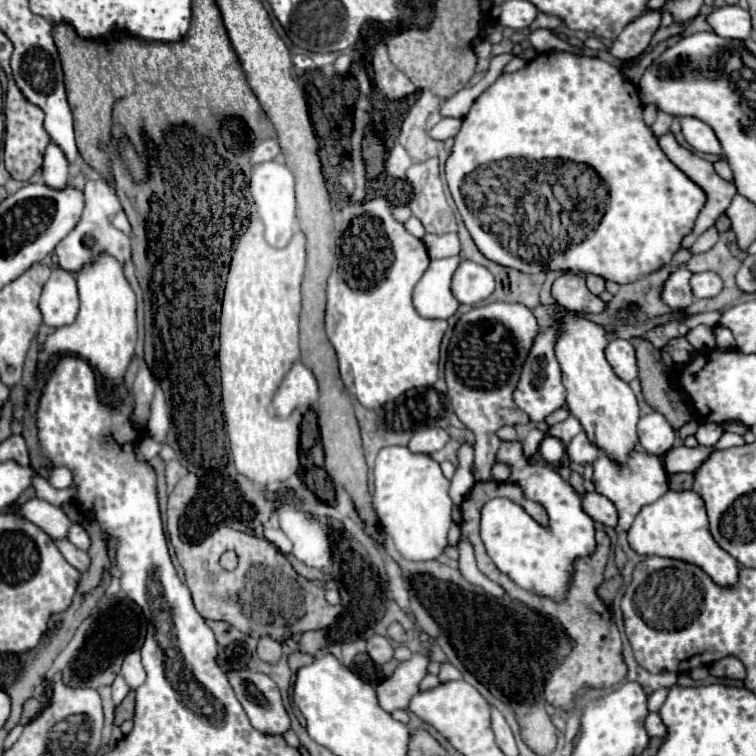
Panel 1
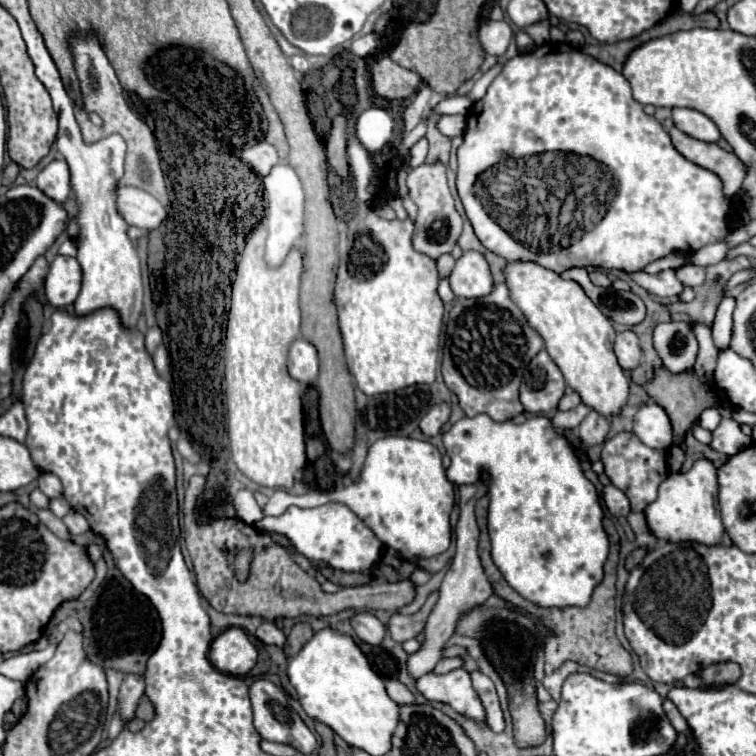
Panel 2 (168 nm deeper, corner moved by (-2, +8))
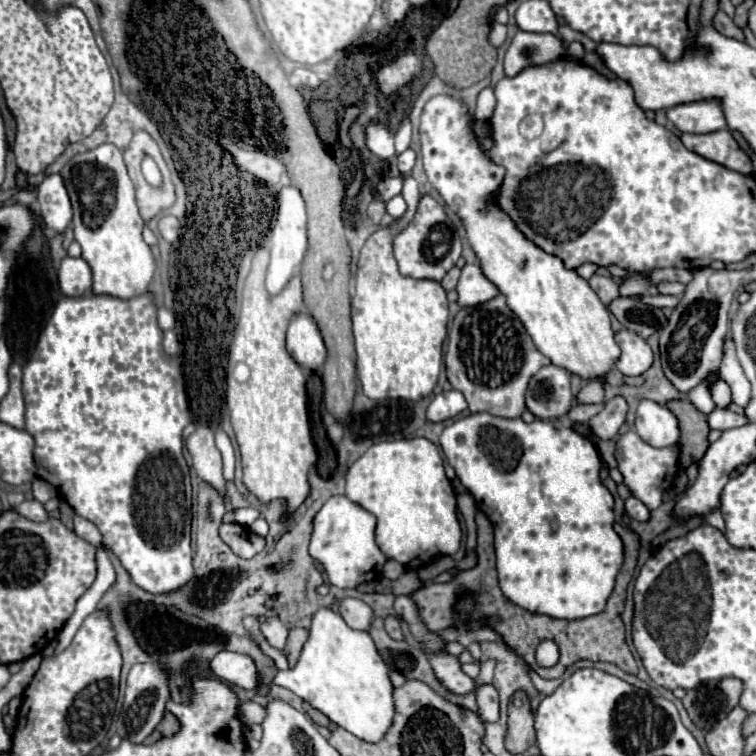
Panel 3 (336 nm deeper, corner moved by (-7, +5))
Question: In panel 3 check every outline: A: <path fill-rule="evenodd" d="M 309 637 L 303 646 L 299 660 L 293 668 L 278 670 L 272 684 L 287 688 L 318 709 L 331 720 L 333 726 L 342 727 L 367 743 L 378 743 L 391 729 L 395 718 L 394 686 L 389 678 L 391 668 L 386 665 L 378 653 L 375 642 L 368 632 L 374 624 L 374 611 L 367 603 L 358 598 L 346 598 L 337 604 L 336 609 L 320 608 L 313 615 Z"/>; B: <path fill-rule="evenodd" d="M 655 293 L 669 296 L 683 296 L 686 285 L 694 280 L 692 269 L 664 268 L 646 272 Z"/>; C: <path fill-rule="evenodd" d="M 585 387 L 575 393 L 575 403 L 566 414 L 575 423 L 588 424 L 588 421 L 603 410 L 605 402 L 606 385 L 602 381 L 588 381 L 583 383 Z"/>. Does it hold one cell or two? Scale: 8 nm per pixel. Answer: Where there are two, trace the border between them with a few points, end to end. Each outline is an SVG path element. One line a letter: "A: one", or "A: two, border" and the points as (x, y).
A: two, border (336, 608), (336, 611), (352, 628), (367, 632)
B: two, border (685, 286), (678, 281), (660, 281), (654, 288)
C: two, border (575, 403), (589, 403), (602, 404)

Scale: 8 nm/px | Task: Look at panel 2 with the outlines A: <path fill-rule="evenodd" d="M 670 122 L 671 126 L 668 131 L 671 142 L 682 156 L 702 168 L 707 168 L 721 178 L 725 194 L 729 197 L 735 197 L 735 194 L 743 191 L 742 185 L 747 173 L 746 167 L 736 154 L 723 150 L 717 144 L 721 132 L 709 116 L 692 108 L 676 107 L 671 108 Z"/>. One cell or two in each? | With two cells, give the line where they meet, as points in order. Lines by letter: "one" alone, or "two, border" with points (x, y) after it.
A: two, border (671, 126), (675, 125), (692, 137), (716, 143)

